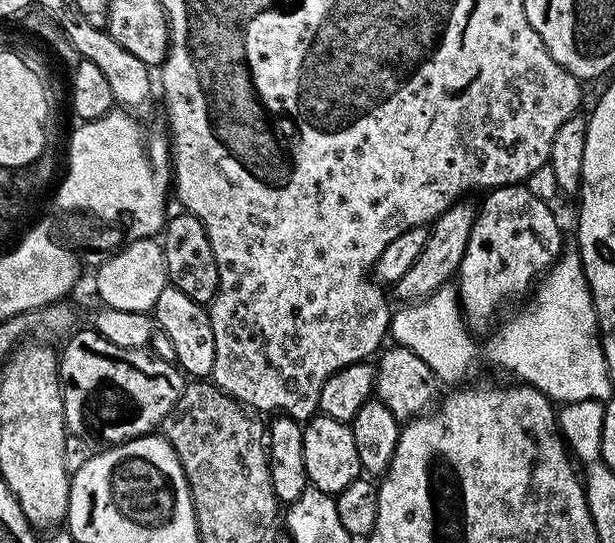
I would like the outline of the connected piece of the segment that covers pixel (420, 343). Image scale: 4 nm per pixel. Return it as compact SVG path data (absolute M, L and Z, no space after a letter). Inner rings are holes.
M446 285L420 302L403 304L398 308L400 310L396 309L391 315L390 341L396 346L409 348L413 356L425 360L440 383L462 383L466 379L463 377L475 366L475 346L471 343L473 334L461 313L456 291Z

